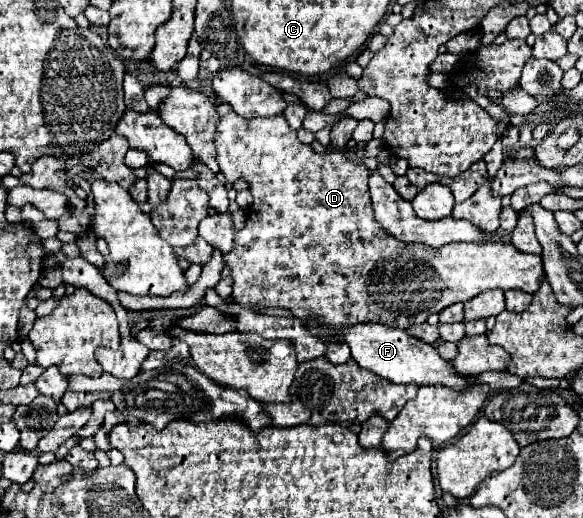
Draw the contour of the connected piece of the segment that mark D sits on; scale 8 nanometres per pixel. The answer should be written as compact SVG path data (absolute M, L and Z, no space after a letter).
M228 112L216 126L216 152L226 180L246 180L254 196L248 222L236 232L232 252L224 256L224 264L232 272L232 298L240 306L278 306L290 310L300 320L308 320L316 312L320 324L332 324L332 328L376 322L406 330L412 324L426 322L428 312L438 314L456 302L472 300L480 292L512 288L534 294L546 280L542 256L524 254L512 242L448 244L434 250L392 238L374 220L366 182L370 170L348 160L340 150L328 148L324 154L316 154L312 146L298 140L296 130L288 126L284 116L246 120L236 112Z

